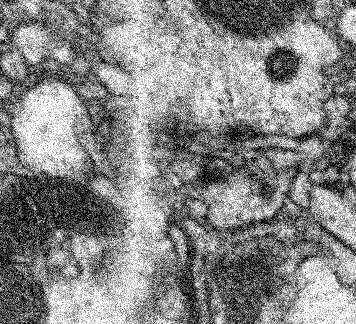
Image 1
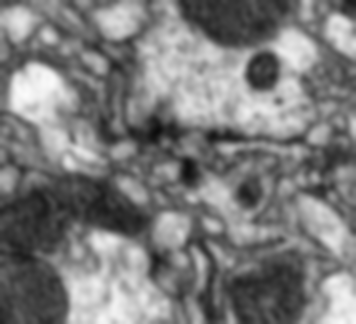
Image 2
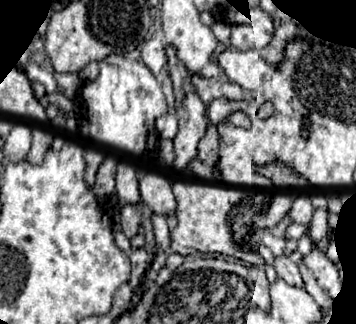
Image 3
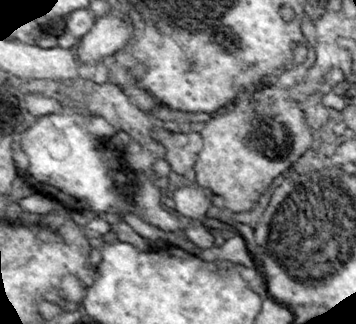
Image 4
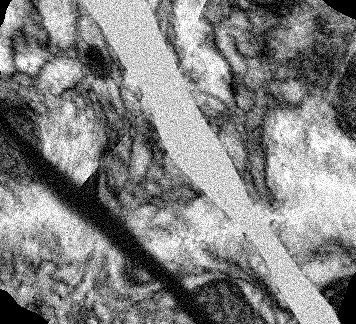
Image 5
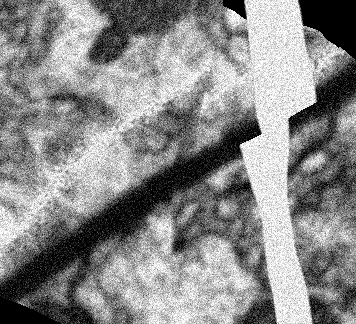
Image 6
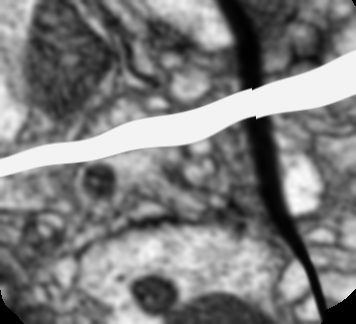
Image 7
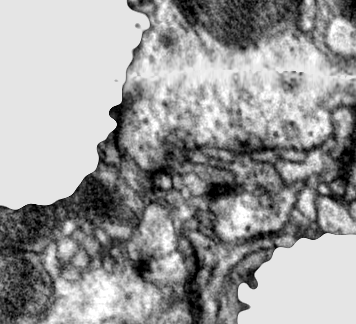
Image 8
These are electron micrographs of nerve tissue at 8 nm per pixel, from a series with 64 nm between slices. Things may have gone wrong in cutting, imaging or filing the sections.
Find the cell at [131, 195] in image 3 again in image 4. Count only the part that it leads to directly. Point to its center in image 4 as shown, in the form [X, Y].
[146, 193]

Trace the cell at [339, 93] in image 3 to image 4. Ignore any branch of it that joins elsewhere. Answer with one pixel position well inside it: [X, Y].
[210, 32]

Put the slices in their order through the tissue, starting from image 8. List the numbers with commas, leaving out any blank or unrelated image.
8, 1, 2, 7, 5, 6, 4, 3

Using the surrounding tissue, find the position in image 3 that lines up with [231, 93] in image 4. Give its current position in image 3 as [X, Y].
[263, 166]

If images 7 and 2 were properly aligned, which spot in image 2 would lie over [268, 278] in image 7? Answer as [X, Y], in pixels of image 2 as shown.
[160, 35]

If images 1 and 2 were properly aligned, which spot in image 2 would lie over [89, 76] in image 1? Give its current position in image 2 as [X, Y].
[72, 58]

